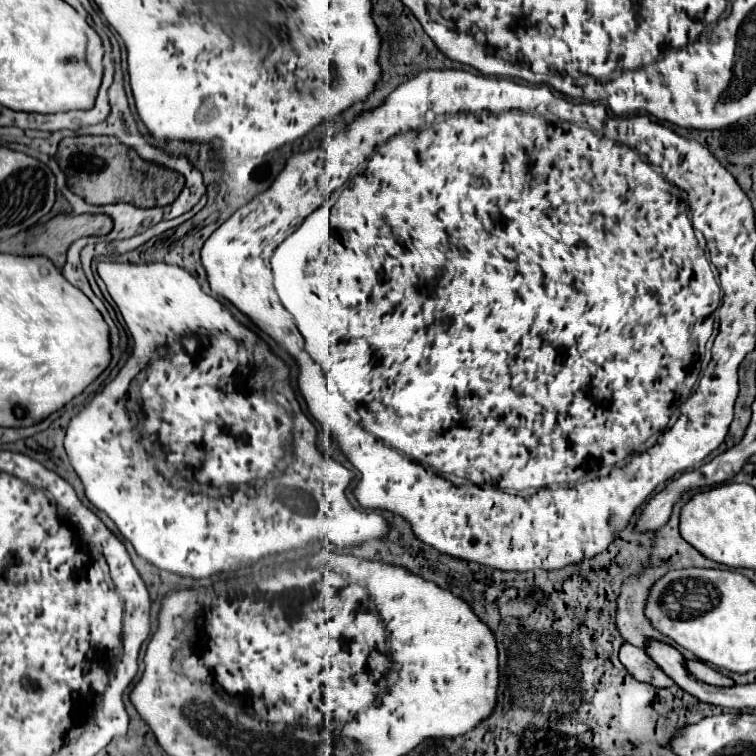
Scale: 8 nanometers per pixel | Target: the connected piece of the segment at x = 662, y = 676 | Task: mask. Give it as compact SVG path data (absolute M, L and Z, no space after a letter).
M624 643L620 647L620 661L628 669L628 673L638 681L650 683L654 687L670 687L670 685L674 685L674 681L640 647Z

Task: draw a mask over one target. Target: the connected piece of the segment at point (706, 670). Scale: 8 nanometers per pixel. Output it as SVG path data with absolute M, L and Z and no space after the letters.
M686 661L686 667L688 667L688 671L690 671L696 679L700 679L700 681L704 681L704 683L708 683L708 685L730 687L730 685L734 683L732 677L728 677L728 675L724 675L724 673L718 673L716 669L712 669L712 667L708 667L708 665L700 663L700 661Z

